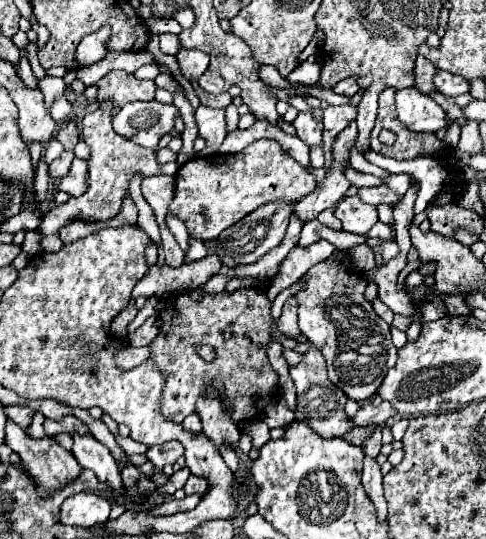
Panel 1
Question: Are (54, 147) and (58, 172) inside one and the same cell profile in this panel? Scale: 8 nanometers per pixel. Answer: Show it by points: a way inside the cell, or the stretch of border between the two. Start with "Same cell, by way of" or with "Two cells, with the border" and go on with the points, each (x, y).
Two cells, with the border (49, 163), (57, 160), (57, 158), (59, 158), (59, 156), (61, 156), (61, 154), (66, 149)

